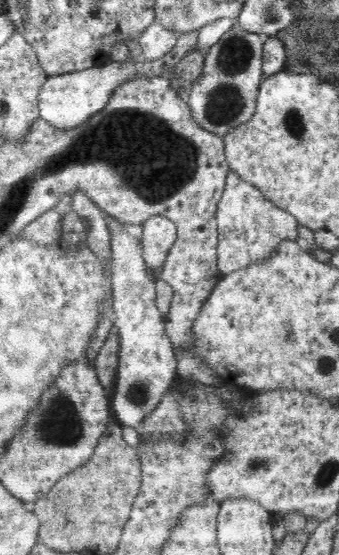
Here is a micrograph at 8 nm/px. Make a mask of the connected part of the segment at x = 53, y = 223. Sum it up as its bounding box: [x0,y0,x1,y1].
[21,209,61,246]

